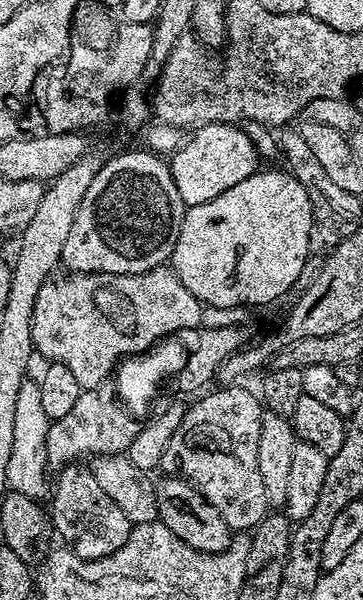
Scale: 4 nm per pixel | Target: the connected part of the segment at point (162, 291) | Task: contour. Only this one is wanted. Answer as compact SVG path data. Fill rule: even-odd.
M159 266L140 274L80 272L67 277L67 280L49 278L40 286L32 314L32 342L39 357L47 356L47 361L68 366L68 370L76 374L76 382L80 382L82 389L103 383L123 358L143 353L163 338L180 334L176 332L185 328L197 329L201 325L204 305L184 282L180 282L173 267Z

